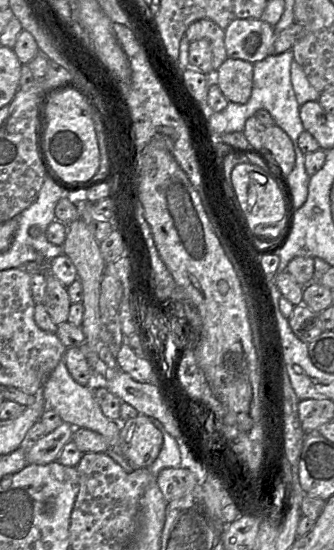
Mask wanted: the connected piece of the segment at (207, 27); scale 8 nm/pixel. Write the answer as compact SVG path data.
M199 19L189 25L185 37L190 41L208 39L212 47L213 70L206 74L209 87L216 84L216 72L223 62L228 58L225 48L225 31L210 19Z

